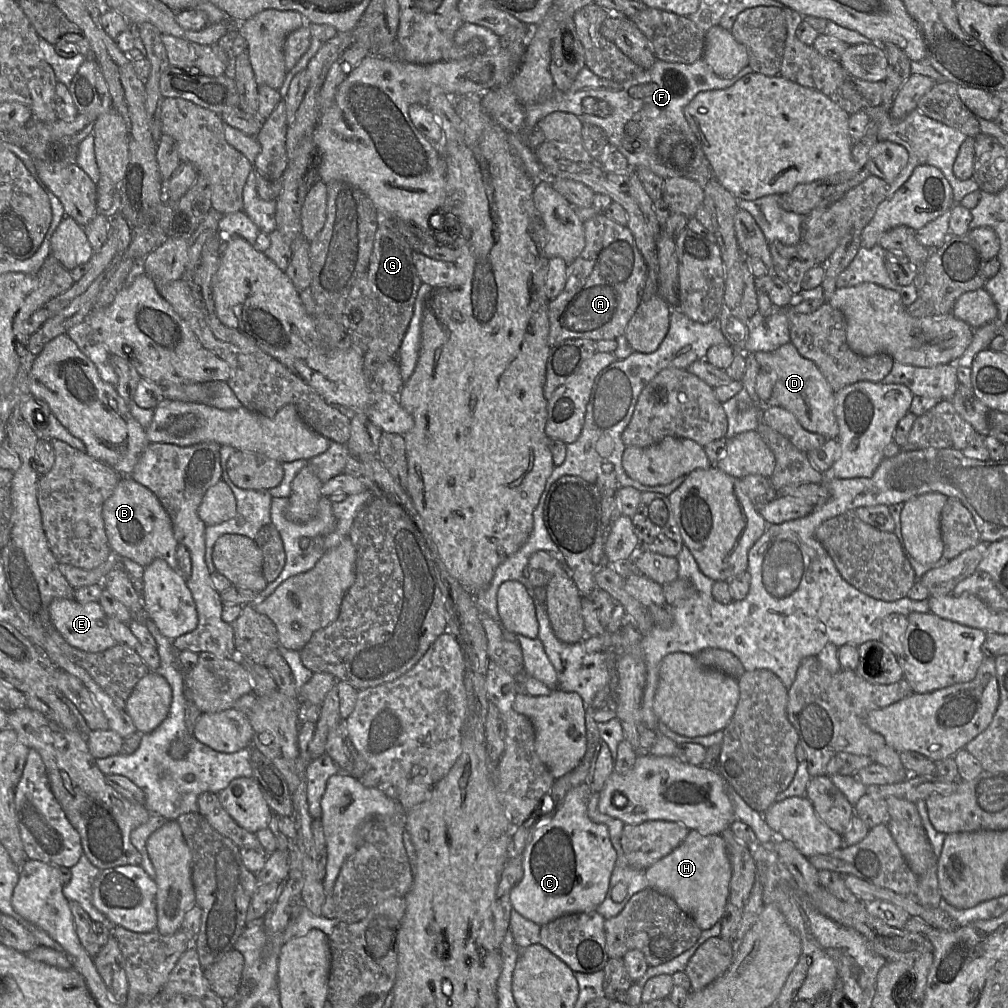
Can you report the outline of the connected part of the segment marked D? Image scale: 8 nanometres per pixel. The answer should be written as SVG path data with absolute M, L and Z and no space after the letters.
M791 342L771 352L755 352L754 356L760 369L774 377L772 395L767 406L782 407L791 412L806 430L827 439L837 439L839 426L835 416L835 392L816 364L801 356Z

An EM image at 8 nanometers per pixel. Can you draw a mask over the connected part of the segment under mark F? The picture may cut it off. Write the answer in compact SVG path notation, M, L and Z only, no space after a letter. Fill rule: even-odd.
M656 59L651 68L640 72L635 77L617 82L599 77L587 66L584 66L577 74L569 90L555 89L553 95L545 102L524 105L525 120L523 129L519 134L509 133L508 142L513 152L520 158L525 171L533 180L547 178L535 152L526 144L527 136L532 132L533 127L548 114L556 111L568 112L578 116L582 123L596 125L603 129L607 135L608 143L616 146L626 157L629 171L636 173L637 168L645 167L663 180L676 177L678 176L676 171L663 164L658 157L657 146L661 133L667 128L678 128L683 133L692 135L692 130L684 116L685 106L699 92L728 88L751 72L753 70L747 66L731 78L721 78L711 70L703 59L699 59L692 64ZM585 97L606 101L611 107L611 114L607 117L584 114L582 100ZM630 120L637 121L639 127L637 133L628 135L625 126Z

